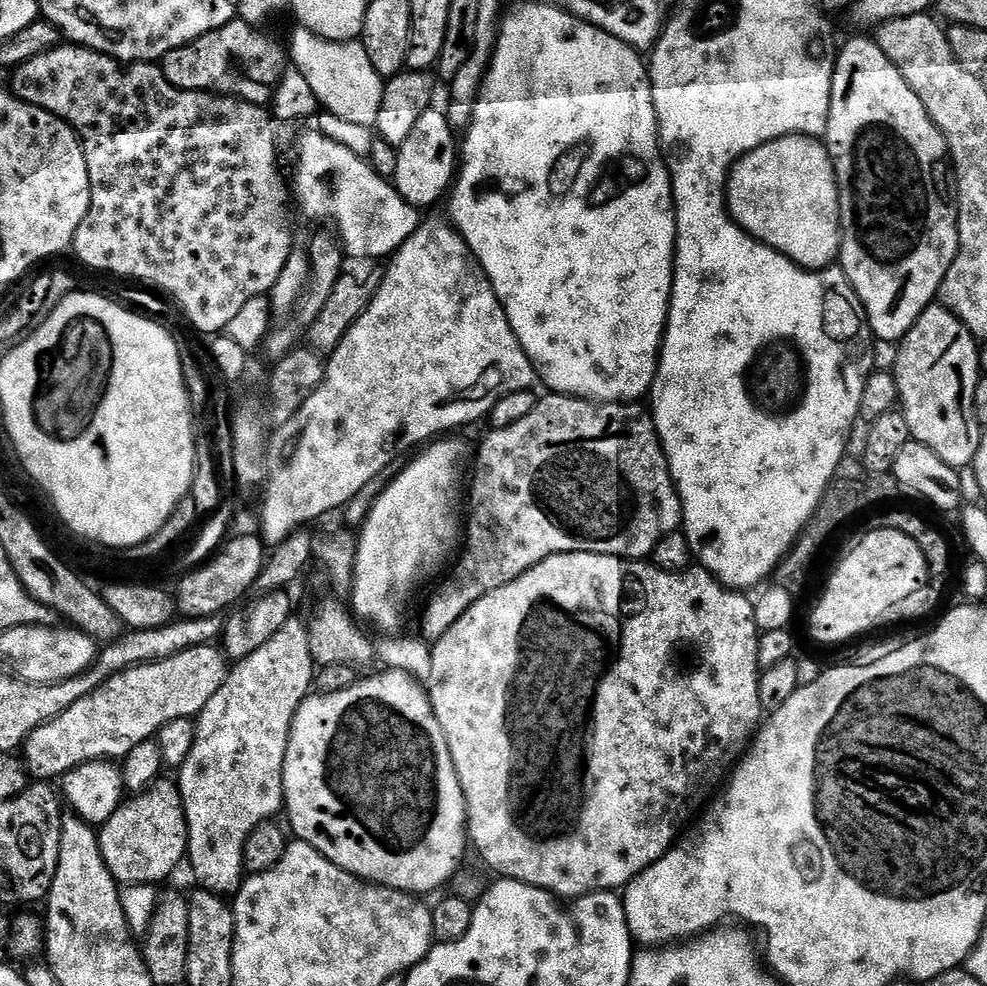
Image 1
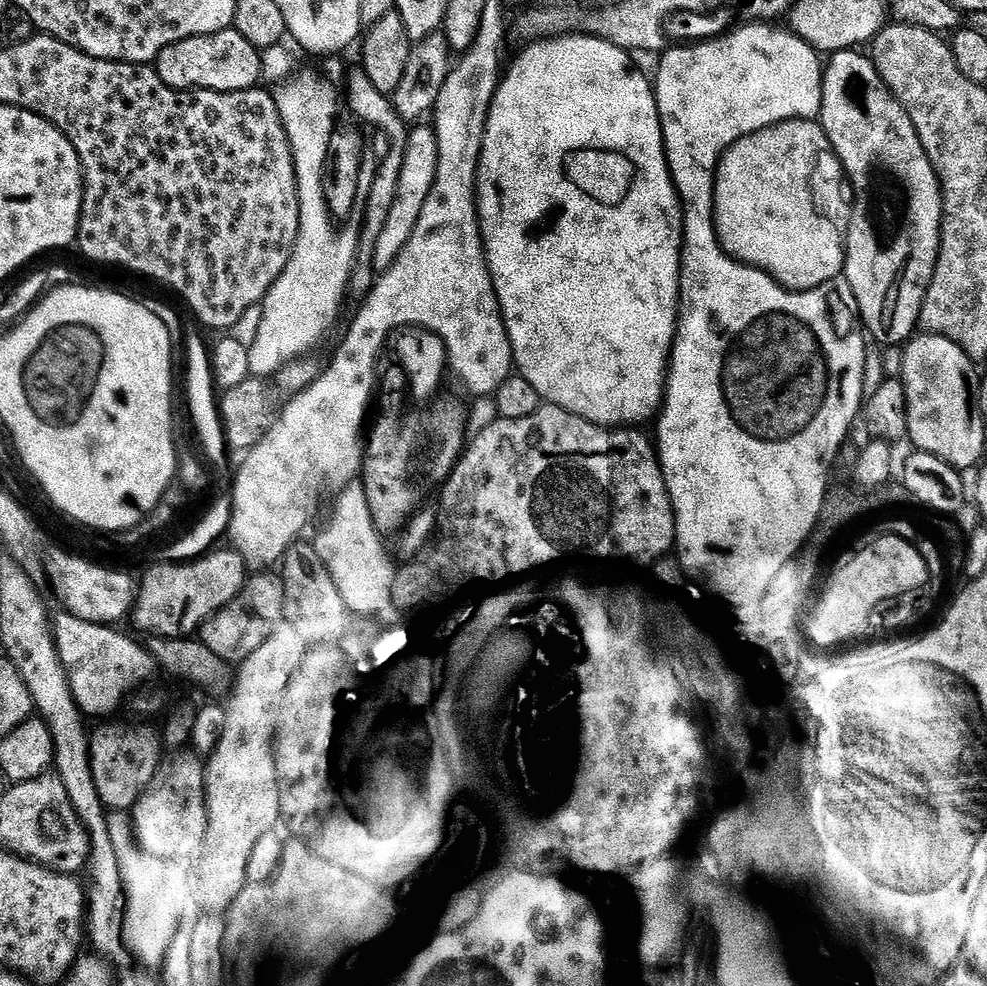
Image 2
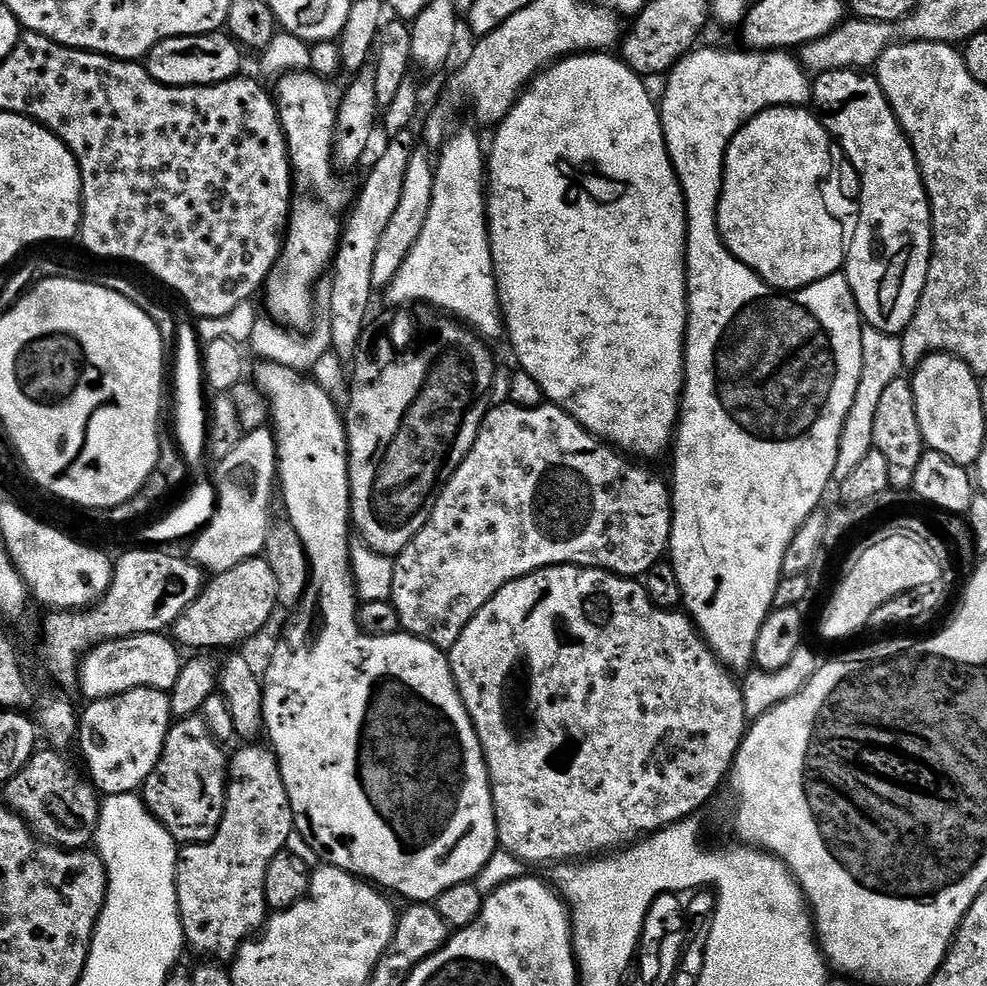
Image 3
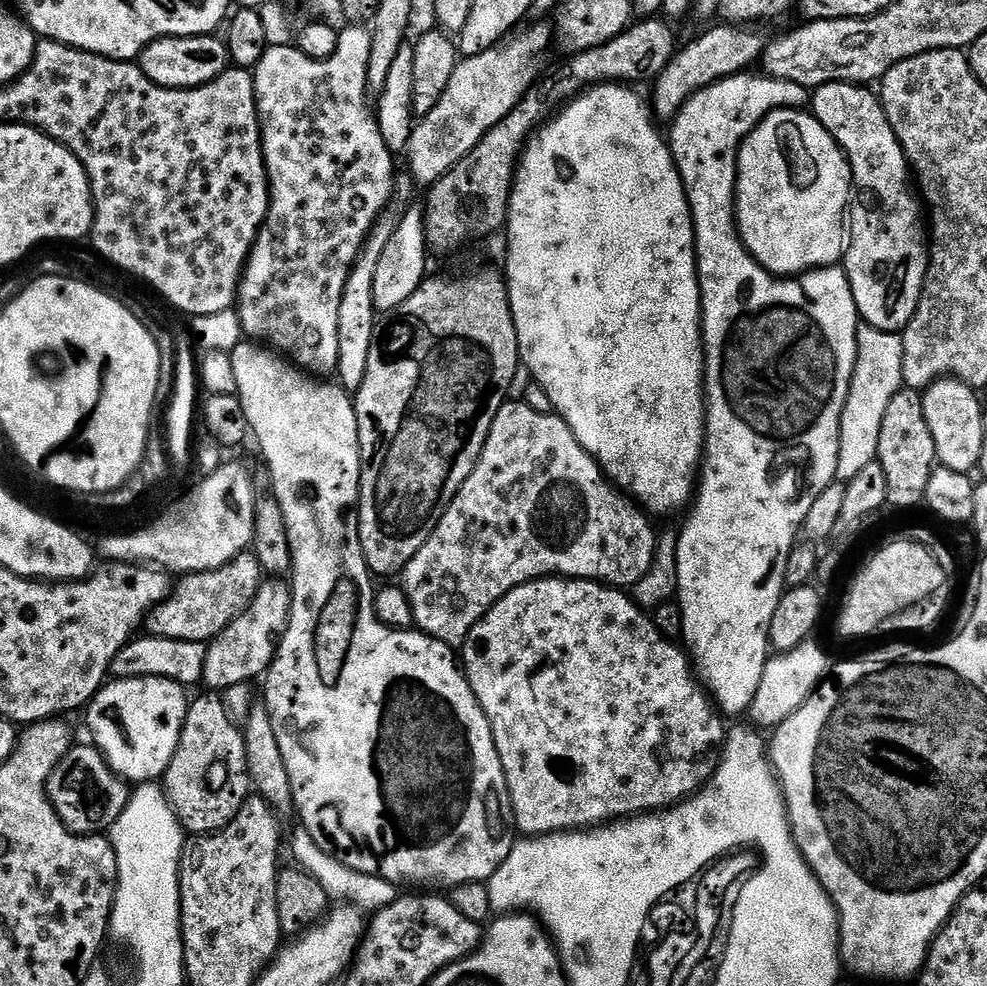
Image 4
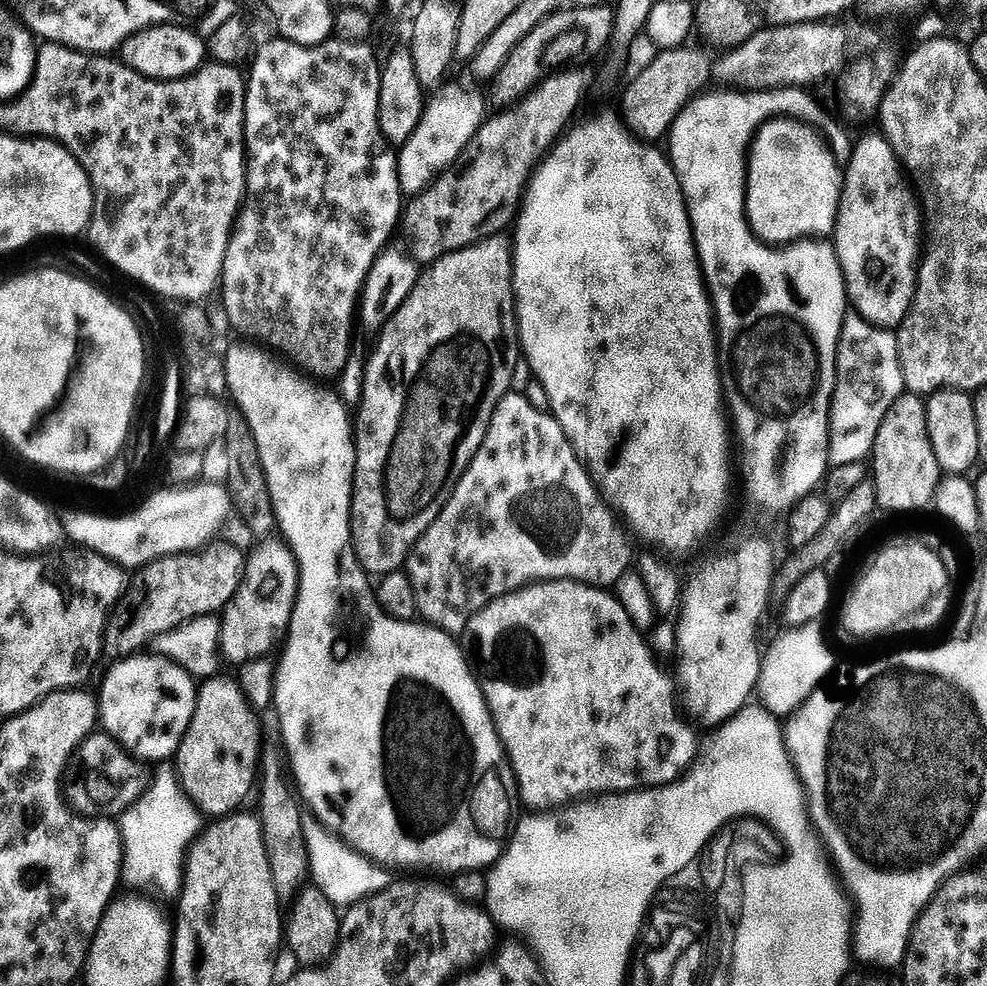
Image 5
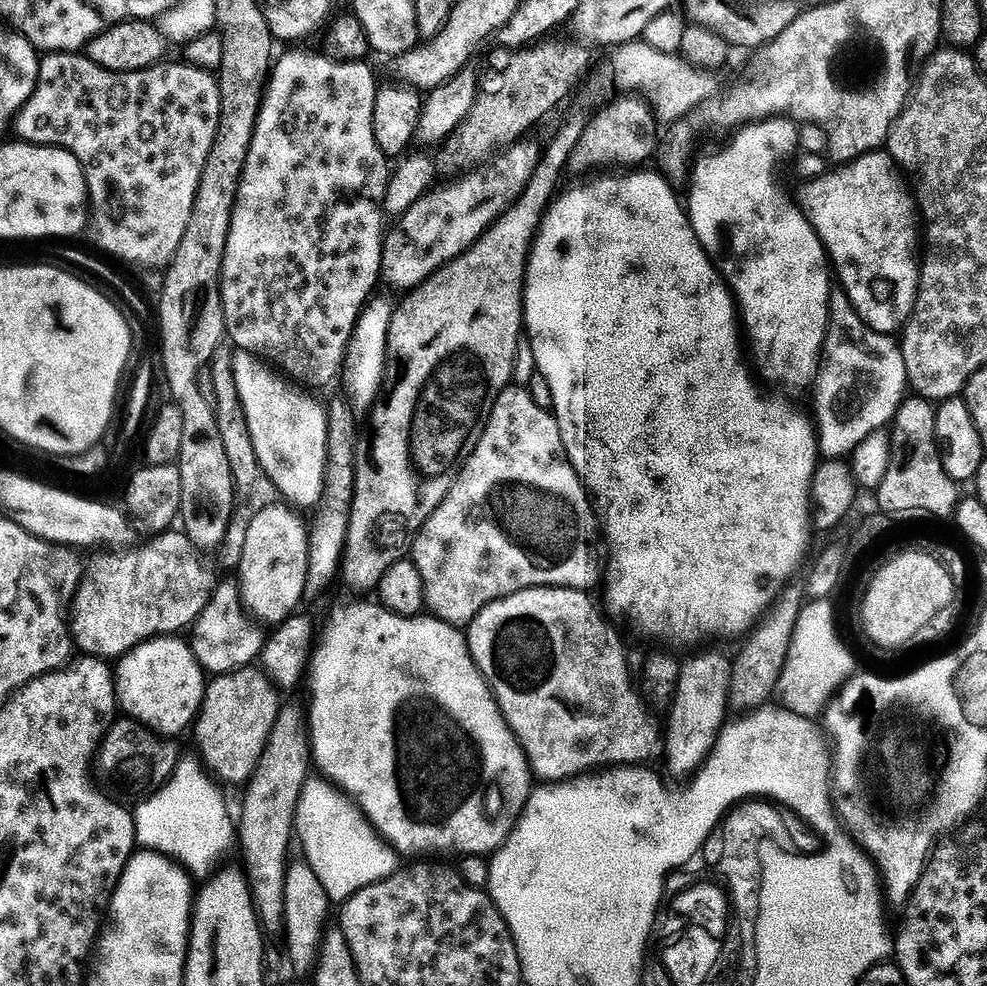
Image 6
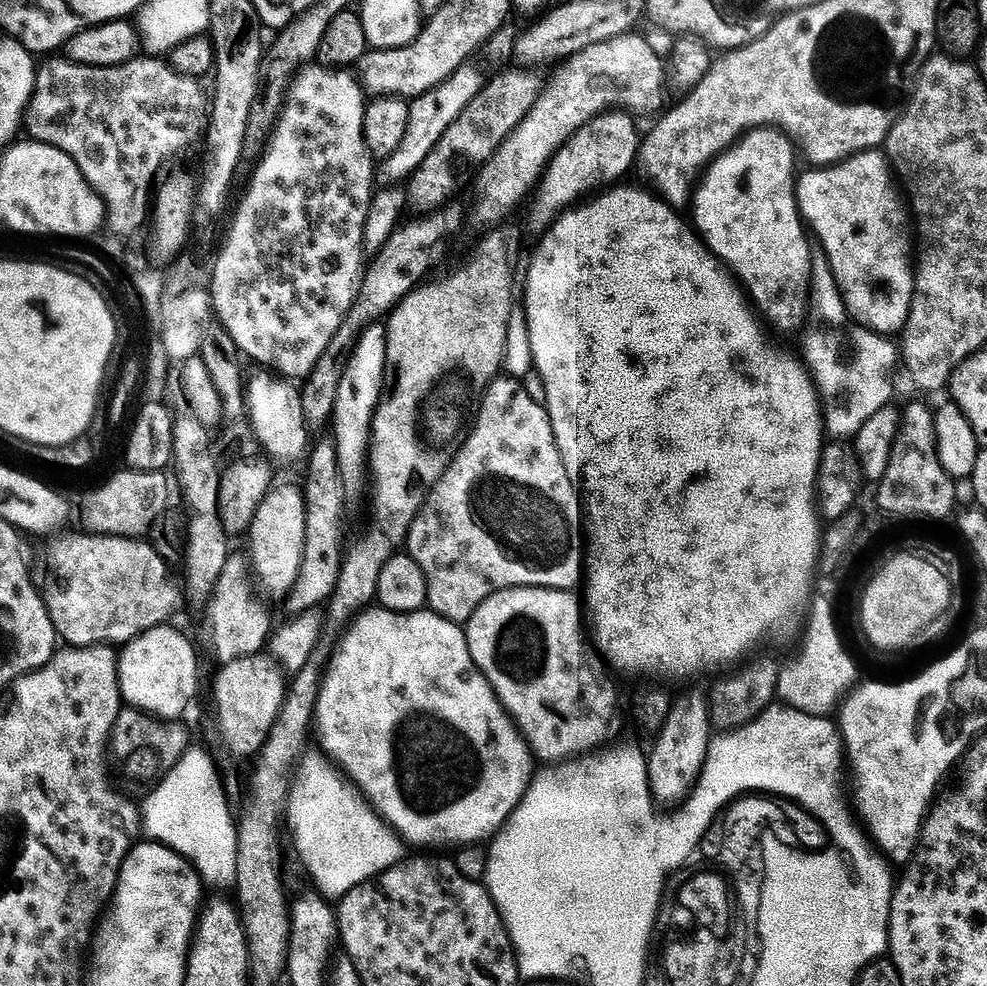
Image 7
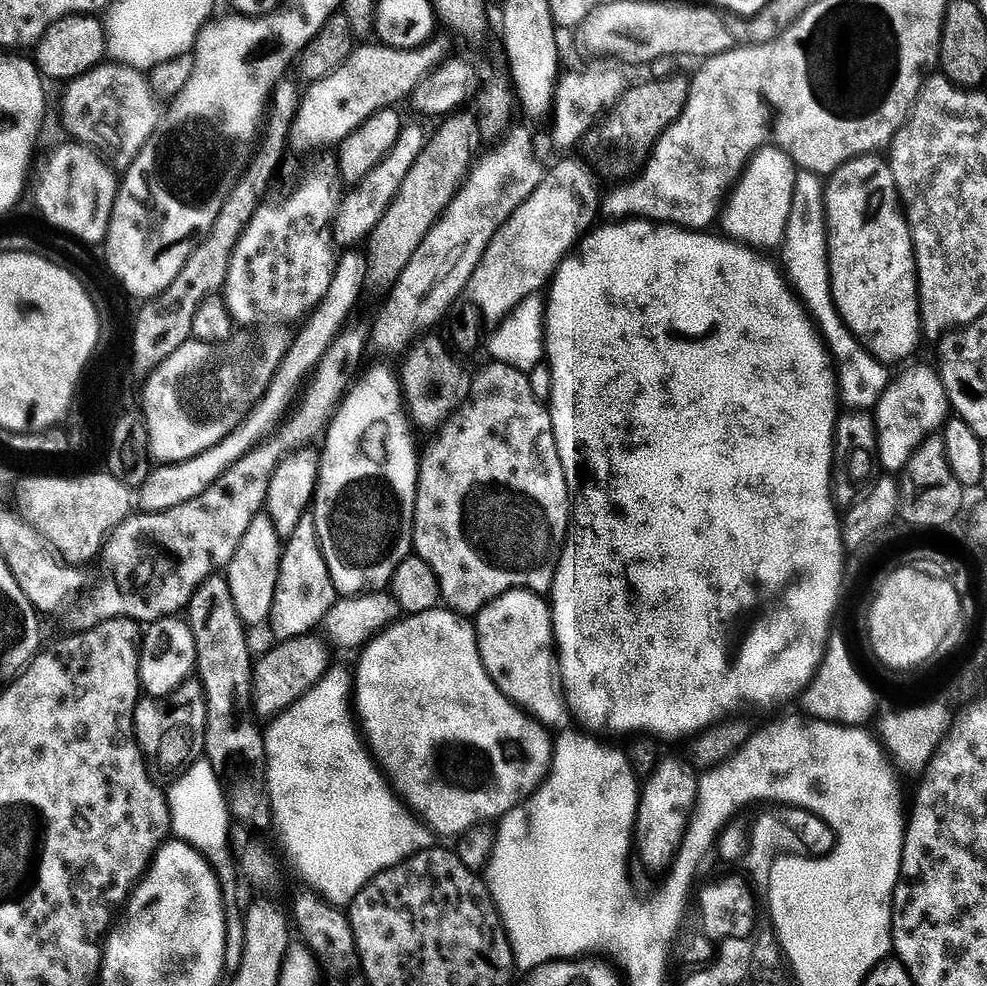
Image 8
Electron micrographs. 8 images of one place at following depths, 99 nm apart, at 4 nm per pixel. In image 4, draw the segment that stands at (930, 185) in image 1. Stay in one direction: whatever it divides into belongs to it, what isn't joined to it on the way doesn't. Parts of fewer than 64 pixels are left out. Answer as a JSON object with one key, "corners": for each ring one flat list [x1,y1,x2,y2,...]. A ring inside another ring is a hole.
{"corners":[[830,80,821,83,817,88,820,89,812,96,810,111,840,144,849,166,852,167,854,199,850,204,850,227,846,232,846,251,842,267,848,275,856,311,859,319,869,328,903,333,904,327,912,321,912,315,916,312,920,292,924,289,924,275,928,272,926,228,925,225,924,228,920,225,922,204,910,183,908,160,886,118,879,95,873,89,872,92,868,89,871,87,846,80]]}

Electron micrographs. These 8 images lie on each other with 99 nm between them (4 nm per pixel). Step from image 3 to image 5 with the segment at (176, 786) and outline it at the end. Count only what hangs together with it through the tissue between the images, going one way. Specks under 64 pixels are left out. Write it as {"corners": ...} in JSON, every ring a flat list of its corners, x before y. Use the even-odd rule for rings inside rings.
{"corners":[[217,674,205,679,199,685,196,713,189,724,188,732,180,744,180,749,174,756,174,765,179,773,179,784,186,796,192,800,205,817,223,818,233,815,236,808,248,795,253,795,252,783,258,780,258,765,262,760,260,754,260,724,256,721,257,713,246,697,240,684,235,679,223,680,223,675]]}

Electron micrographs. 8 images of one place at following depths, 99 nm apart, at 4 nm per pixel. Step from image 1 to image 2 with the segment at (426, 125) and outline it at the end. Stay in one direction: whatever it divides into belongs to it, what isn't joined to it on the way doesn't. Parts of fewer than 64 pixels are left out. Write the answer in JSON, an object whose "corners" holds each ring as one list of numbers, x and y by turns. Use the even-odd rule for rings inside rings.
{"corners":[[415,125,408,133,406,150,402,160,402,168,399,172,398,182,393,198,392,206,388,212,384,228,377,240,372,245,374,251,373,267,384,271,396,260,396,256,404,248,409,240,410,234,421,217,422,208,425,206,426,198,429,196,430,186,434,182,434,174,437,172,437,136,435,129,431,126]]}

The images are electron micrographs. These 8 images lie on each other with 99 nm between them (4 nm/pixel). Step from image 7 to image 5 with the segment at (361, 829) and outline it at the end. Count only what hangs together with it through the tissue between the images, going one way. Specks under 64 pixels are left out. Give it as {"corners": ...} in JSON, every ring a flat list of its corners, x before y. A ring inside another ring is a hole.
{"corners":[[304,820,304,842,308,847,308,867,315,887,335,906,351,906,368,896,386,890,390,883,389,873,381,865,360,855,355,848,325,828,319,820],[388,875,388,876,387,876],[316,879,316,880,314,880]]}

